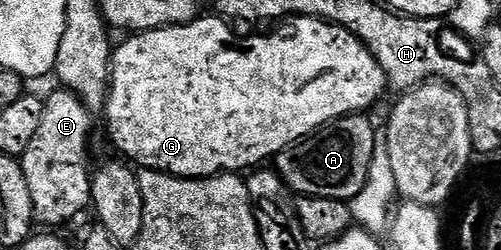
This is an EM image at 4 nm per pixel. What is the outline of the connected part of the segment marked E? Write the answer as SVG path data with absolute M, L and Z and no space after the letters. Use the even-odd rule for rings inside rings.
M60 87L51 97L43 100L41 127L33 134L33 142L23 152L21 163L25 182L29 182L29 198L33 198L33 210L36 221L43 224L67 224L74 216L79 216L89 208L89 193L93 167L87 161L87 143L91 140L91 120L93 113L87 109L85 102L75 92Z

